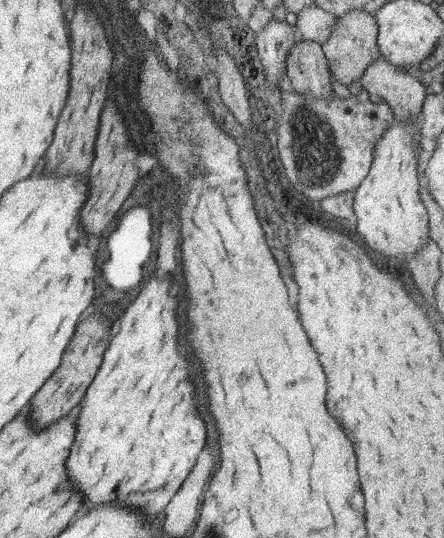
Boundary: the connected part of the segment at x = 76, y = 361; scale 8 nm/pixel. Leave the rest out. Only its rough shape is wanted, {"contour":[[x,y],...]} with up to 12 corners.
{"contour":[[91,310],[61,363],[30,398],[43,429],[86,394],[113,322]]}

